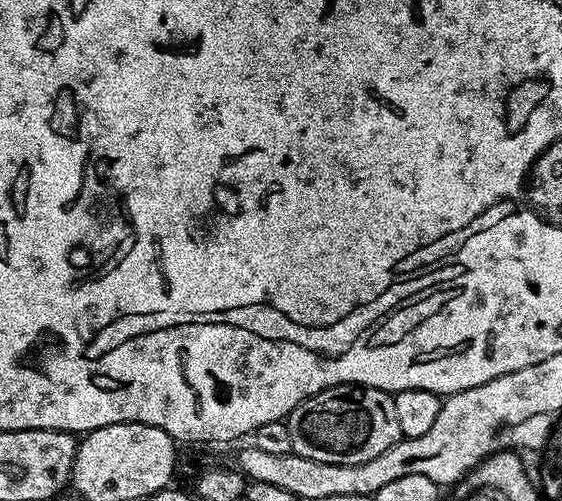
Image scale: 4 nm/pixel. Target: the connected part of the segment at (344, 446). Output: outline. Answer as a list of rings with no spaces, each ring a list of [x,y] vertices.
[[[363,386],[327,388],[325,392],[307,396],[286,417],[292,451],[302,458],[314,458],[314,462],[330,462],[331,464],[361,464],[370,462],[370,458],[378,458],[378,454],[389,452],[402,439],[398,426],[398,414],[394,410],[392,398],[391,392]]]

